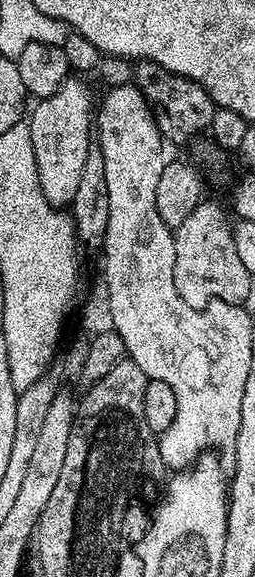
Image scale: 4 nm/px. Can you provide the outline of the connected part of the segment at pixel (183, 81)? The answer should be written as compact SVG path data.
M139 60L134 63L134 66L133 85L145 96L145 100L151 103L151 111L157 128L168 143L187 142L190 138L197 137L202 130L203 133L210 131L217 107L213 99L207 95L204 86L185 76L177 76L161 68L161 64Z

